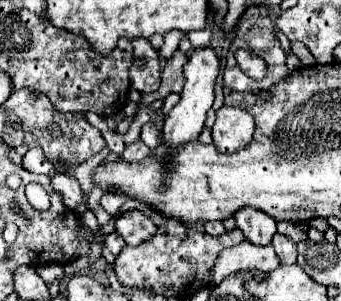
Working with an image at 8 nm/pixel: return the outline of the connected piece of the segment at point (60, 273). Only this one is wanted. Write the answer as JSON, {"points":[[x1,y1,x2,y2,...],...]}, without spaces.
{"points":[[53,263,37,267,37,273,47,285,51,285,55,281,61,283,65,275,63,265]]}

